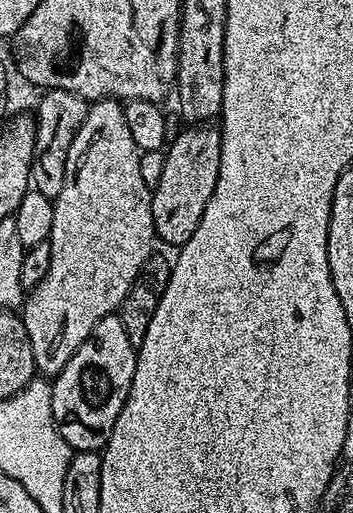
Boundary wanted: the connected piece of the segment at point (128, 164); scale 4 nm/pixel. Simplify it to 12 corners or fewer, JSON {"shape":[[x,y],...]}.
{"shape":[[95,101],[20,306],[53,379],[156,249],[123,102]]}

